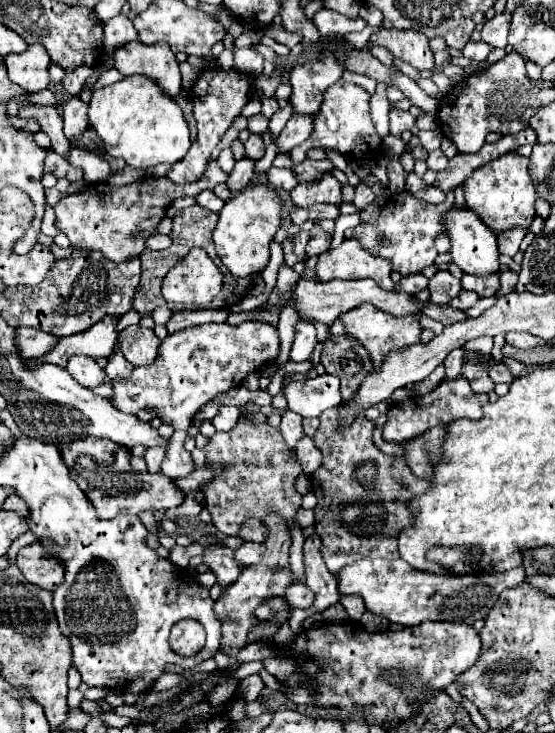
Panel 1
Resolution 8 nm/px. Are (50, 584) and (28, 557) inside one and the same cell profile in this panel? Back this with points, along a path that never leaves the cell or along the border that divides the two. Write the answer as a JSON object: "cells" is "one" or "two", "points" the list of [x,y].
{"cells":"one","points":[[34,574]]}

